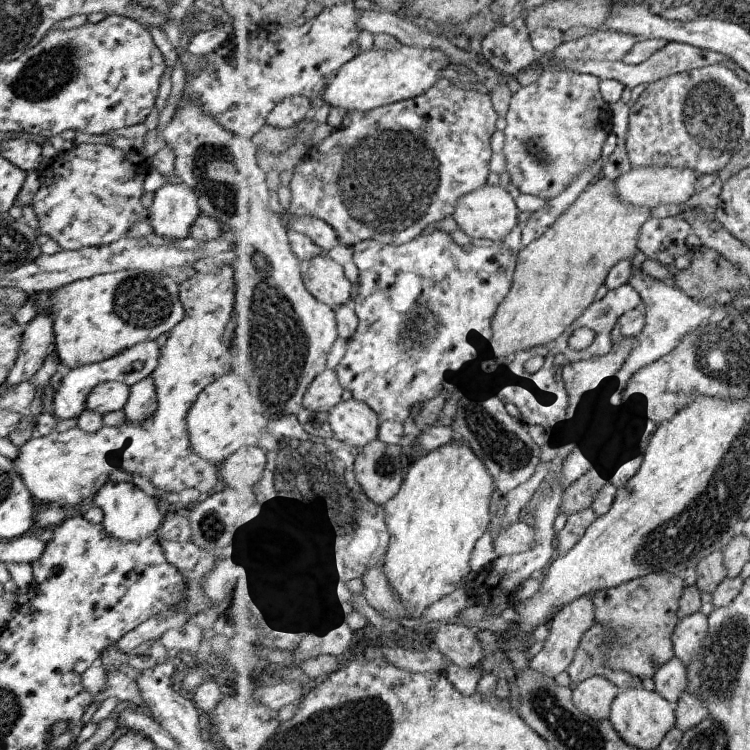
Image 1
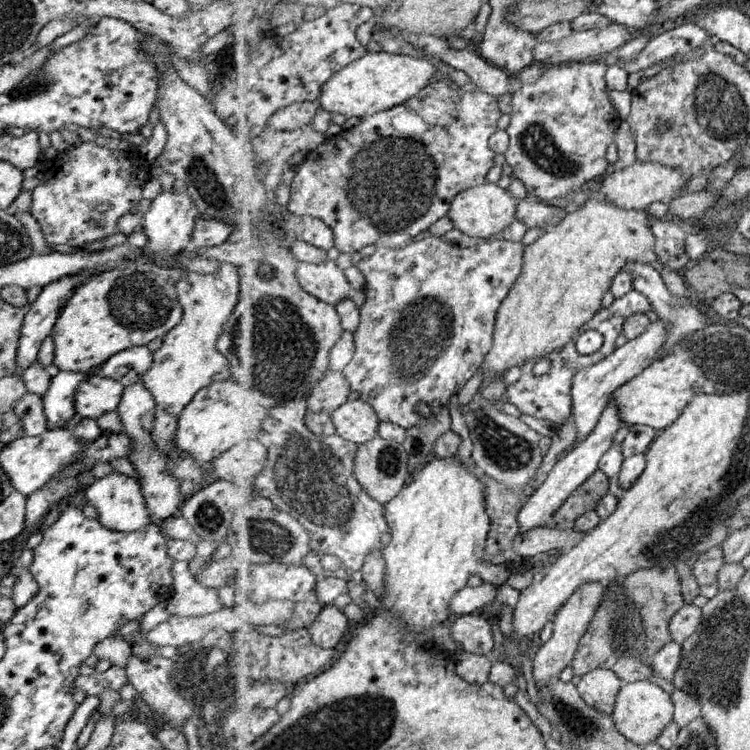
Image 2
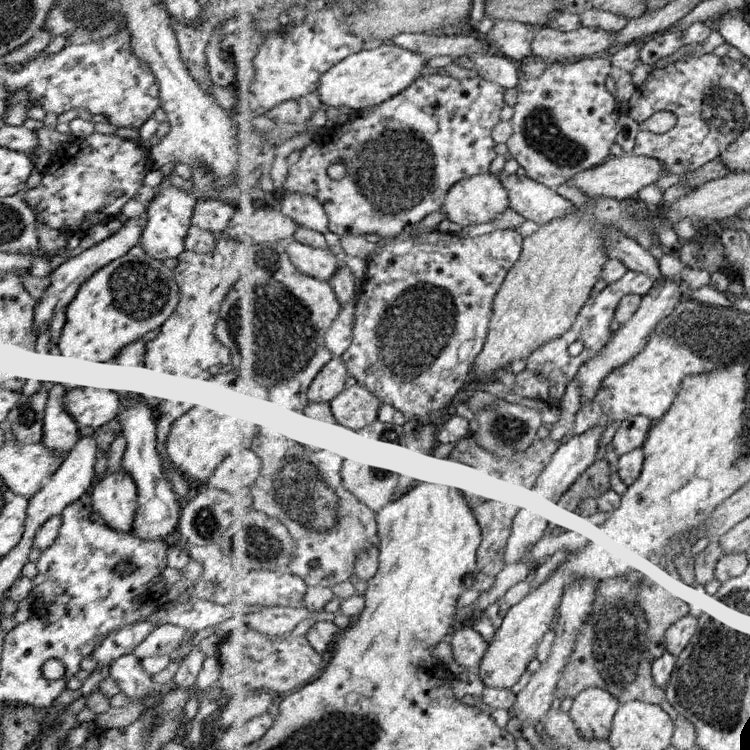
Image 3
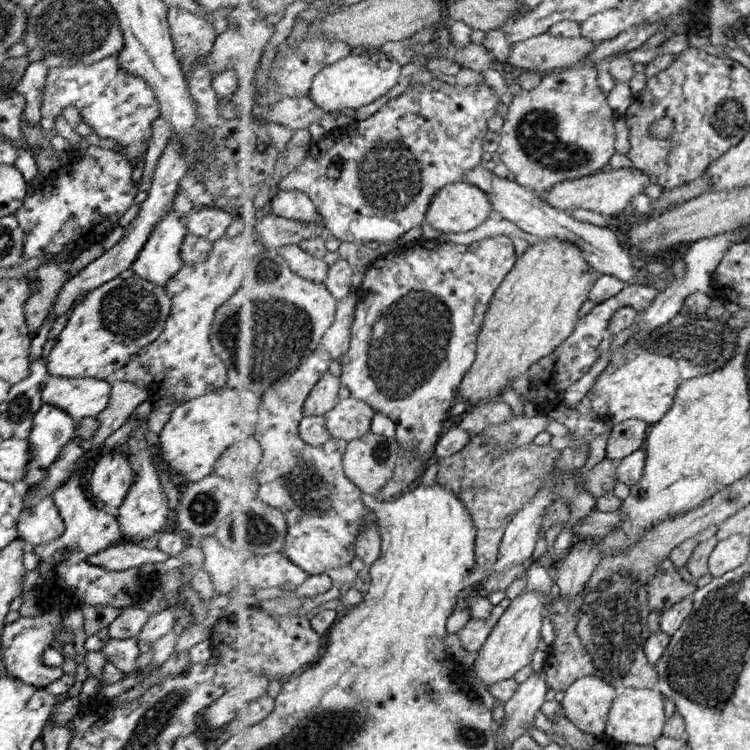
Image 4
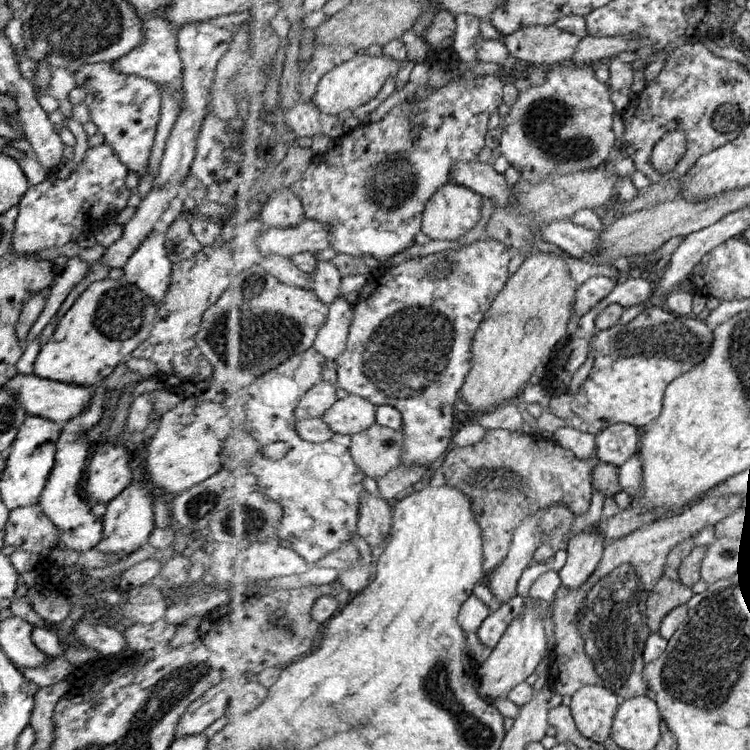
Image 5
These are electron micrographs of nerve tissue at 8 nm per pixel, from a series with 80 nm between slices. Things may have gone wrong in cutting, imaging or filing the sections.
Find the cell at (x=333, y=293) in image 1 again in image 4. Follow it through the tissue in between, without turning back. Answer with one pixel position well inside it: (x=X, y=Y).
(x=304, y=264)

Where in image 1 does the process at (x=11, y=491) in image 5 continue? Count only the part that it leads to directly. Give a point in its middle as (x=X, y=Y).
(x=138, y=362)

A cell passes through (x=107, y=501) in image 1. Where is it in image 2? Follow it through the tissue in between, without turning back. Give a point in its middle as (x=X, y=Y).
(x=120, y=508)

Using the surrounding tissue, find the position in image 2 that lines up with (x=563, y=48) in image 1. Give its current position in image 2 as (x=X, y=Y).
(x=564, y=43)

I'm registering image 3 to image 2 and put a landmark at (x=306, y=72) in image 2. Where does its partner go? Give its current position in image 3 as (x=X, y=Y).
(x=307, y=64)

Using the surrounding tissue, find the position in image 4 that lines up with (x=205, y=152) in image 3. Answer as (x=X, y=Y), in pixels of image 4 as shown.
(x=205, y=159)

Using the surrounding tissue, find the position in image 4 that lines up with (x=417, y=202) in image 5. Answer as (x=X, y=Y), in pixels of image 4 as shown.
(x=416, y=195)

